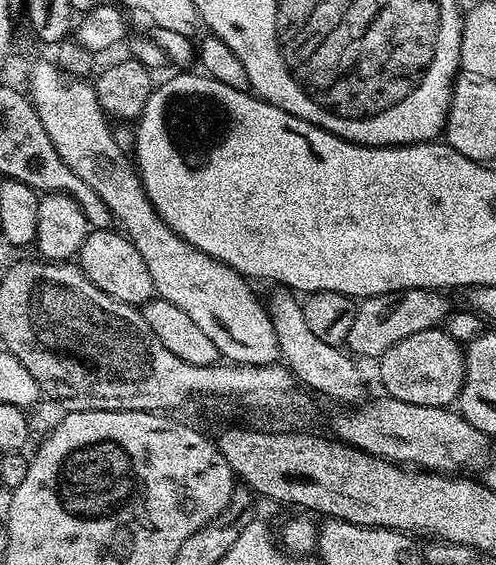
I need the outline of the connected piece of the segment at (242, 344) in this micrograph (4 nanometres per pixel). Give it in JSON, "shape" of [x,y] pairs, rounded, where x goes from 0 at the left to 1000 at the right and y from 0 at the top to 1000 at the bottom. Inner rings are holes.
{"shape":[[[99,106],[75,108],[60,119],[54,165],[119,280],[127,281],[127,288],[159,317],[167,317],[202,352],[208,352],[228,377],[234,396],[280,444],[280,451],[288,451],[288,465],[296,465],[296,480],[304,480],[310,520],[337,536],[353,536],[353,543],[365,545],[417,591],[417,600],[433,607],[440,627],[456,641],[472,646],[552,644],[567,632],[567,621],[563,600],[556,598],[554,581],[548,579],[542,563],[540,545],[510,520],[510,512],[502,506],[508,503],[484,483],[464,469],[452,469],[442,458],[401,444],[385,430],[371,427],[359,412],[351,412],[345,402],[337,402],[333,389],[317,379],[313,366],[300,356],[290,331],[284,329],[284,315],[264,294],[262,280],[248,267],[240,267],[228,248],[224,214],[204,195],[204,184],[196,181],[194,156],[177,142],[129,129],[113,112]]]}

